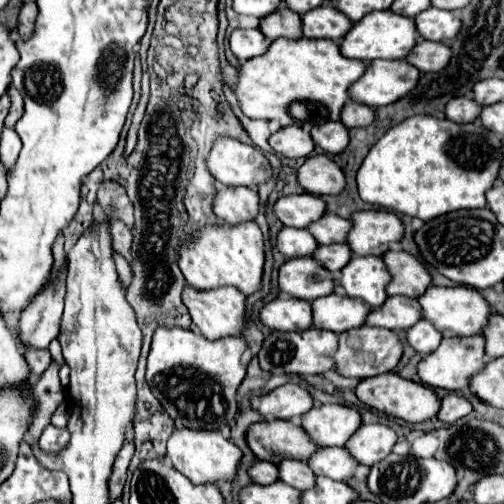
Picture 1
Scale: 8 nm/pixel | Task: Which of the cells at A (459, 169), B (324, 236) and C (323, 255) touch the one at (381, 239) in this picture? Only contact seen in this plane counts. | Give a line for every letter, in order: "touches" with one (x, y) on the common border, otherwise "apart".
A: touches (385, 209)
B: touches (349, 229)
C: touches (349, 247)

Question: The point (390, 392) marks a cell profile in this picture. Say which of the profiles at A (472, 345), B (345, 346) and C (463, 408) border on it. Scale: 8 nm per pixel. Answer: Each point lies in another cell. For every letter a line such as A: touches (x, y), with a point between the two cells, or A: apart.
A: touches (427, 386)
B: touches (377, 374)
C: touches (439, 408)

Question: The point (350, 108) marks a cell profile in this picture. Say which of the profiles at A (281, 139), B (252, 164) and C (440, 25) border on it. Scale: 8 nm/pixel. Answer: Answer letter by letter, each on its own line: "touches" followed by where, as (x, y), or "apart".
A: apart
B: apart
C: apart

